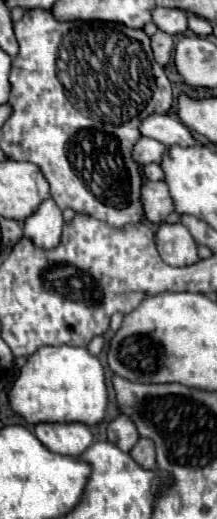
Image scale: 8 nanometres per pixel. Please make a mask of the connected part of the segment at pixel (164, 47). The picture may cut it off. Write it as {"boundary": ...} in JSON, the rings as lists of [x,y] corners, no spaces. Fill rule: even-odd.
{"boundary":[[[157,30],[153,36],[151,36],[151,48],[153,48],[153,54],[155,54],[155,60],[165,66],[169,62],[169,54],[171,54],[171,48],[173,48],[173,38],[163,32],[163,30]]]}

